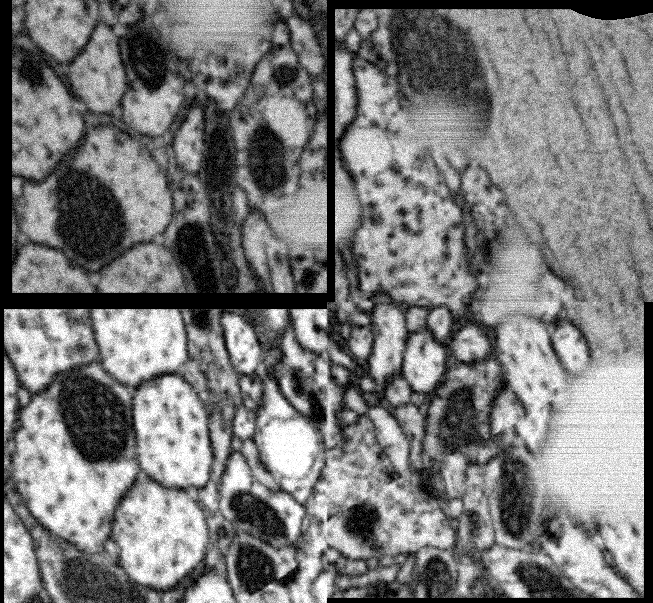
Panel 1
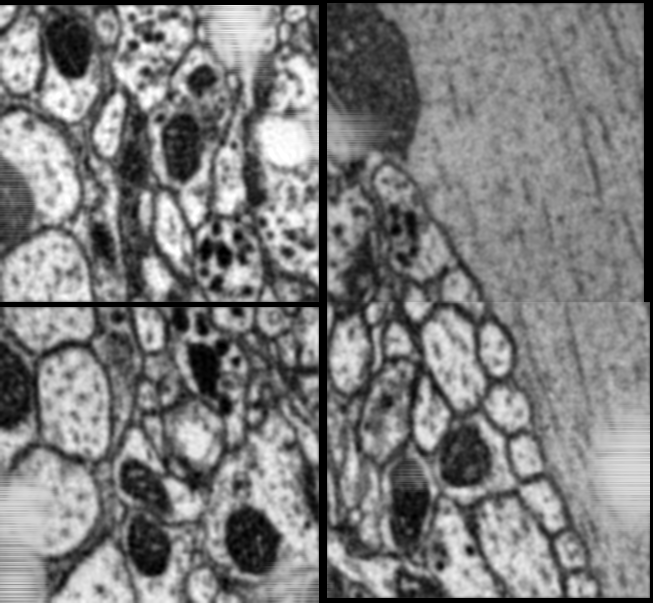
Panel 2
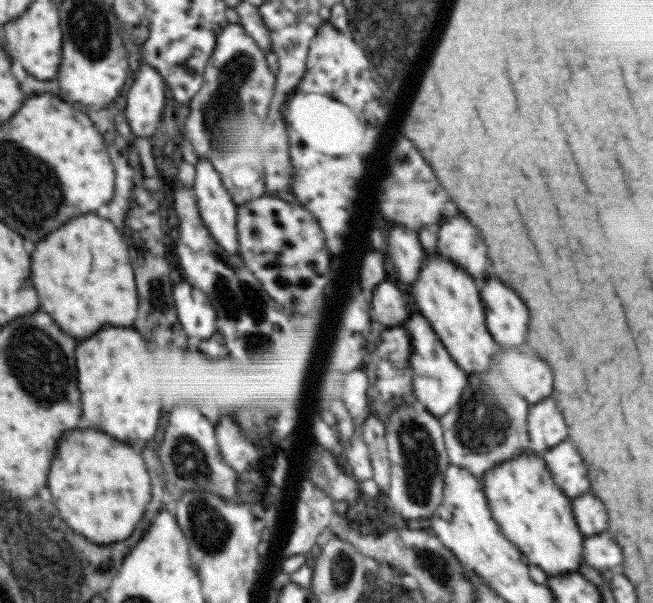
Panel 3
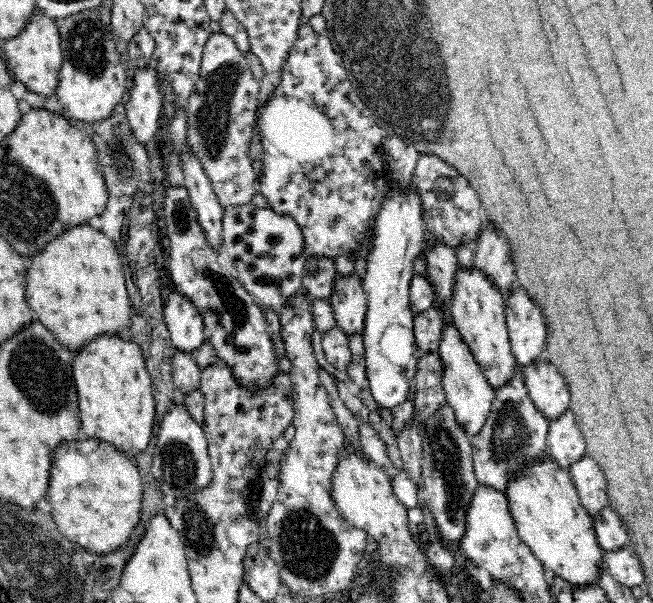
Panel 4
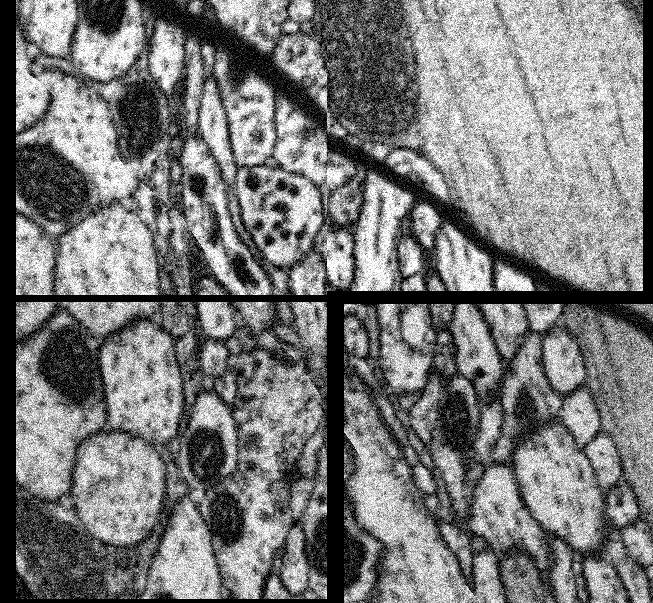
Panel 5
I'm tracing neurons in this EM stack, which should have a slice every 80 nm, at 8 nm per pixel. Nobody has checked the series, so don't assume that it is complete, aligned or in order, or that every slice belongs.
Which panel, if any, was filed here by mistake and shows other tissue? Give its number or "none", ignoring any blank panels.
none

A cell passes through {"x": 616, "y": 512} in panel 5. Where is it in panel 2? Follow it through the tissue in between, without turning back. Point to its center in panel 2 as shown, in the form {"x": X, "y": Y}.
{"x": 572, "y": 554}

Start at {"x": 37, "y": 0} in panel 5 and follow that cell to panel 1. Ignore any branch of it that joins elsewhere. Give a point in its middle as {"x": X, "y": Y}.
{"x": 98, "y": 77}

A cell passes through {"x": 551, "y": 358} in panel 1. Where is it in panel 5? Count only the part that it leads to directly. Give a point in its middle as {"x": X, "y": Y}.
{"x": 465, "y": 262}

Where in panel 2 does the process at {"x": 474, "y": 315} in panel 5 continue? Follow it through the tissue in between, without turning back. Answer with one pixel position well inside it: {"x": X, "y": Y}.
{"x": 432, "y": 418}

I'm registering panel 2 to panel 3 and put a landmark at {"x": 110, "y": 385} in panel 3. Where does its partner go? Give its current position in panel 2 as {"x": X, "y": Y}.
{"x": 64, "y": 396}

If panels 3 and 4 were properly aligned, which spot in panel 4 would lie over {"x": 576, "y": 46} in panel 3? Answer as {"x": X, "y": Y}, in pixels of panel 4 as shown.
{"x": 599, "y": 67}

